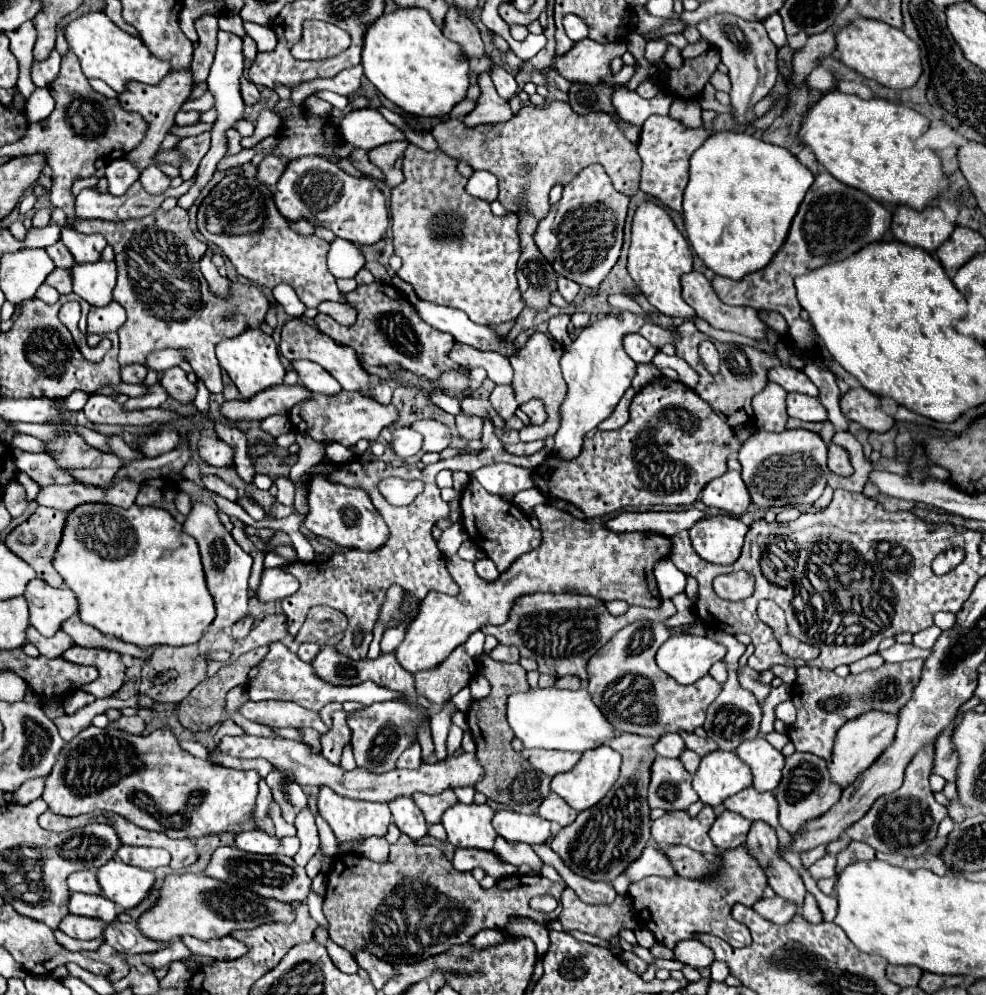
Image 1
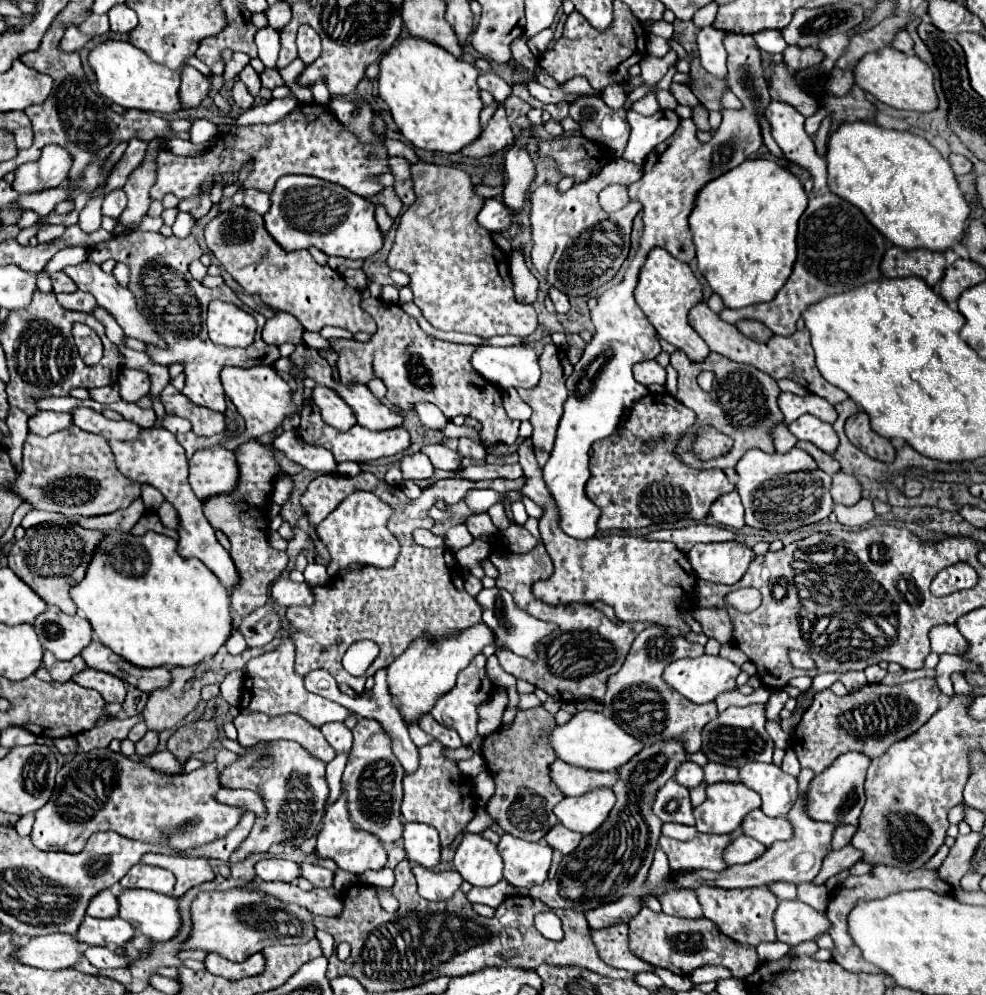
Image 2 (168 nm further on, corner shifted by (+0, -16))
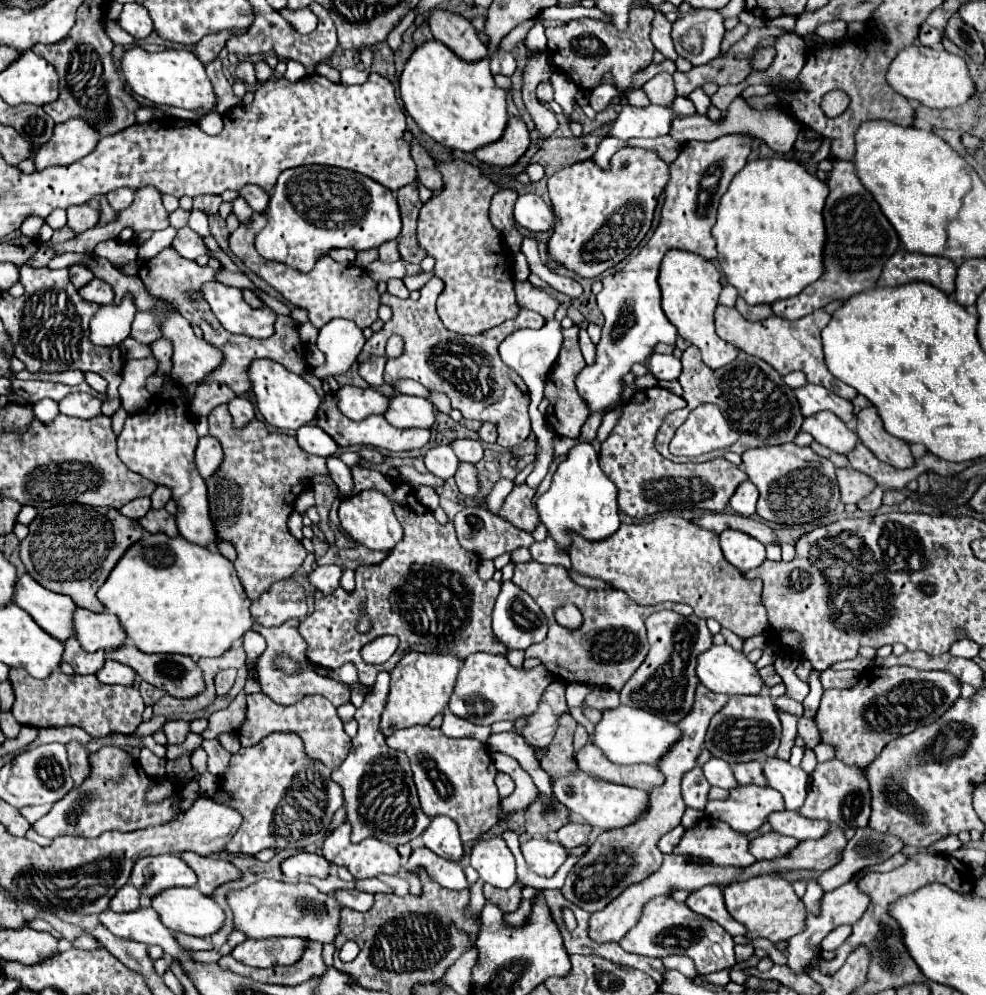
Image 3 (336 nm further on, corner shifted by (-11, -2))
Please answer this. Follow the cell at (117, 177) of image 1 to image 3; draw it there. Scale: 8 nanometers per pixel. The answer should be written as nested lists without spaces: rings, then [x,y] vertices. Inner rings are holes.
[[[119,188],[119,190],[113,190],[113,192],[107,194],[107,202],[109,202],[109,206],[115,212],[121,212],[121,210],[125,210],[133,202],[133,194],[135,194],[135,190]]]

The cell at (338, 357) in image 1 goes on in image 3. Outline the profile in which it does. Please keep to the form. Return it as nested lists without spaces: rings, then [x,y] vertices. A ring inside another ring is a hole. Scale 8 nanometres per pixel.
[[[397,394],[391,398],[391,410],[385,418],[395,428],[433,428],[435,406],[427,398]]]

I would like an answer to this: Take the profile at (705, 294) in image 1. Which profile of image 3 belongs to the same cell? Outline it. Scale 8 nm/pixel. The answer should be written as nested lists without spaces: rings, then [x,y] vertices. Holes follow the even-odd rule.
[[[717,306],[717,310],[715,310],[717,334],[725,342],[733,344],[735,348],[743,350],[749,356],[765,360],[781,376],[795,372],[795,370],[801,370],[807,376],[809,384],[825,386],[827,390],[835,392],[837,396],[841,396],[845,400],[853,400],[857,396],[857,392],[851,386],[839,382],[833,374],[829,374],[829,370],[825,366],[825,358],[823,358],[823,350],[821,350],[821,330],[829,324],[829,320],[831,320],[831,314],[827,314],[825,310],[815,310],[815,312],[799,318],[799,320],[793,320],[793,322],[779,318],[779,316],[769,316],[761,322],[749,322],[735,308]]]

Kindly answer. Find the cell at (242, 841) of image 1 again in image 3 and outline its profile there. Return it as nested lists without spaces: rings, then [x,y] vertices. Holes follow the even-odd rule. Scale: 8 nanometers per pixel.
[[[299,852],[297,856],[287,858],[281,864],[285,880],[293,882],[299,878],[307,876],[317,876],[317,878],[327,878],[329,876],[329,862],[323,856],[309,854],[309,852]]]

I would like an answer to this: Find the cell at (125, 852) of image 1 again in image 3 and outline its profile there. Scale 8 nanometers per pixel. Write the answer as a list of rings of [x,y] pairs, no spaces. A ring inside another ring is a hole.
[[[175,854],[147,856],[135,862],[131,884],[147,898],[155,898],[167,888],[191,888],[197,884],[195,872]]]

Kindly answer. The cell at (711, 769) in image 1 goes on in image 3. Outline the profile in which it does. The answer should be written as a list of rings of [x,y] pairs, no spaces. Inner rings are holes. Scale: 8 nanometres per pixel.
[[[737,786],[727,800],[711,800],[707,814],[727,822],[735,832],[749,834],[759,830],[769,814],[785,810],[783,796],[771,786]]]

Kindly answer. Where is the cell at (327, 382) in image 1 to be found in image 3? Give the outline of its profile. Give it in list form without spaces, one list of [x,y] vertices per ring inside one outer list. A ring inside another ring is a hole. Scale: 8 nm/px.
[[[343,386],[339,392],[339,410],[351,420],[365,420],[373,414],[385,414],[389,408],[389,396],[377,392],[375,388],[355,388]]]

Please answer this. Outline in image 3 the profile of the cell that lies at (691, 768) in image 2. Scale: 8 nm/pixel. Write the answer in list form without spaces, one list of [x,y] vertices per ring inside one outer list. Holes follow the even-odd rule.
[[[711,758],[703,766],[703,772],[705,772],[705,778],[709,780],[711,786],[719,786],[719,788],[725,788],[725,790],[733,790],[733,788],[739,786],[731,766],[727,762],[723,762],[721,758]]]

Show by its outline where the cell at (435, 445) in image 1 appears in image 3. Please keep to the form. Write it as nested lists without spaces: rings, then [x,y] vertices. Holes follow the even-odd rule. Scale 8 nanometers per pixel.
[[[455,440],[451,444],[451,448],[455,450],[455,454],[459,456],[461,462],[469,462],[469,464],[477,464],[483,458],[483,444],[479,440]]]

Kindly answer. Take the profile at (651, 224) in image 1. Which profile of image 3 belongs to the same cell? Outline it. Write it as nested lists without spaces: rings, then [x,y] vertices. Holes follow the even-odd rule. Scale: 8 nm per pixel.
[[[681,250],[667,252],[667,258],[663,258],[663,266],[661,266],[661,274],[659,274],[665,316],[677,328],[681,338],[689,340],[693,346],[699,348],[703,362],[713,370],[727,366],[739,354],[739,350],[735,346],[721,340],[715,332],[713,312],[717,308],[717,300],[721,294],[719,280],[721,280],[721,276],[711,262],[707,262],[705,258],[699,258],[697,254],[687,254]]]

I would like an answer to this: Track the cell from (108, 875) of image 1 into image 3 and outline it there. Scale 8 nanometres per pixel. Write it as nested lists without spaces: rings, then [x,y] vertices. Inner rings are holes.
[[[197,888],[165,890],[151,902],[167,928],[191,936],[213,936],[225,924],[223,908]]]

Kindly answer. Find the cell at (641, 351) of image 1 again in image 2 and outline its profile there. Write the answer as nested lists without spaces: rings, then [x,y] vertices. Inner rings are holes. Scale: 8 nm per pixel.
[[[644,360],[644,362],[638,362],[634,366],[634,378],[644,386],[664,384],[666,370],[656,360]]]

